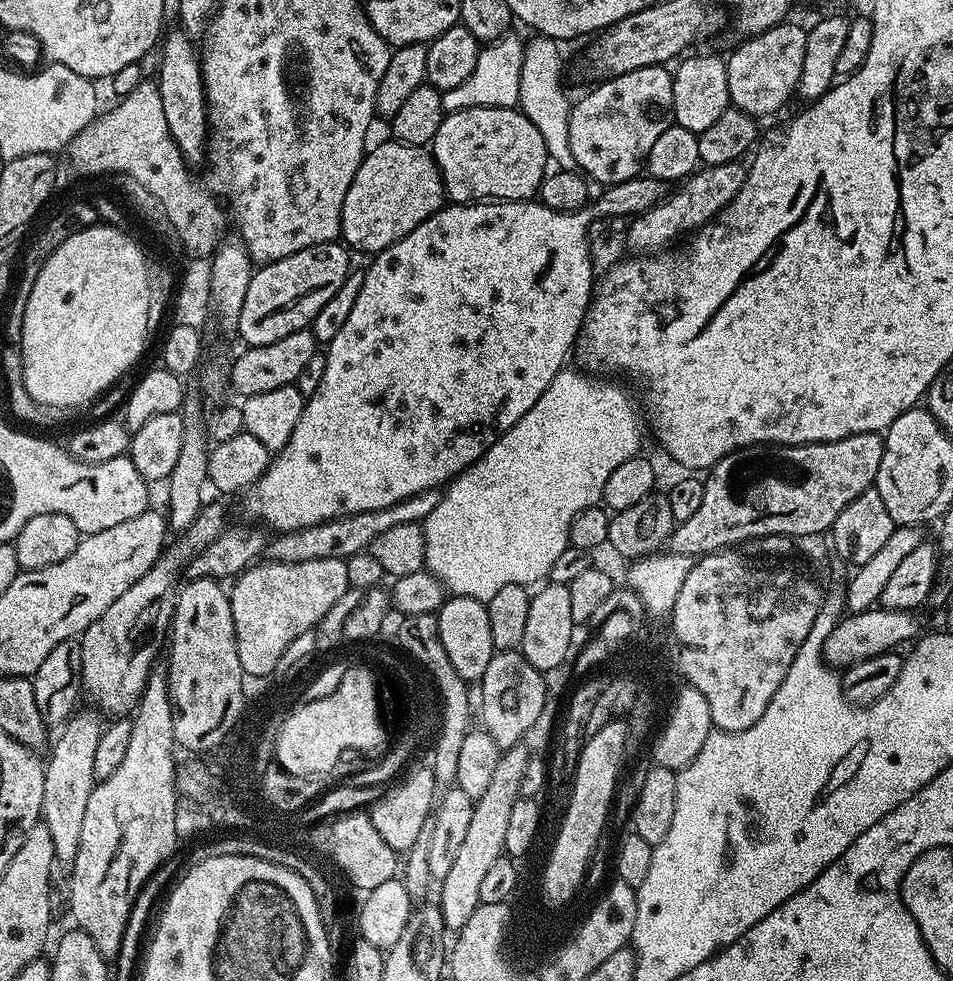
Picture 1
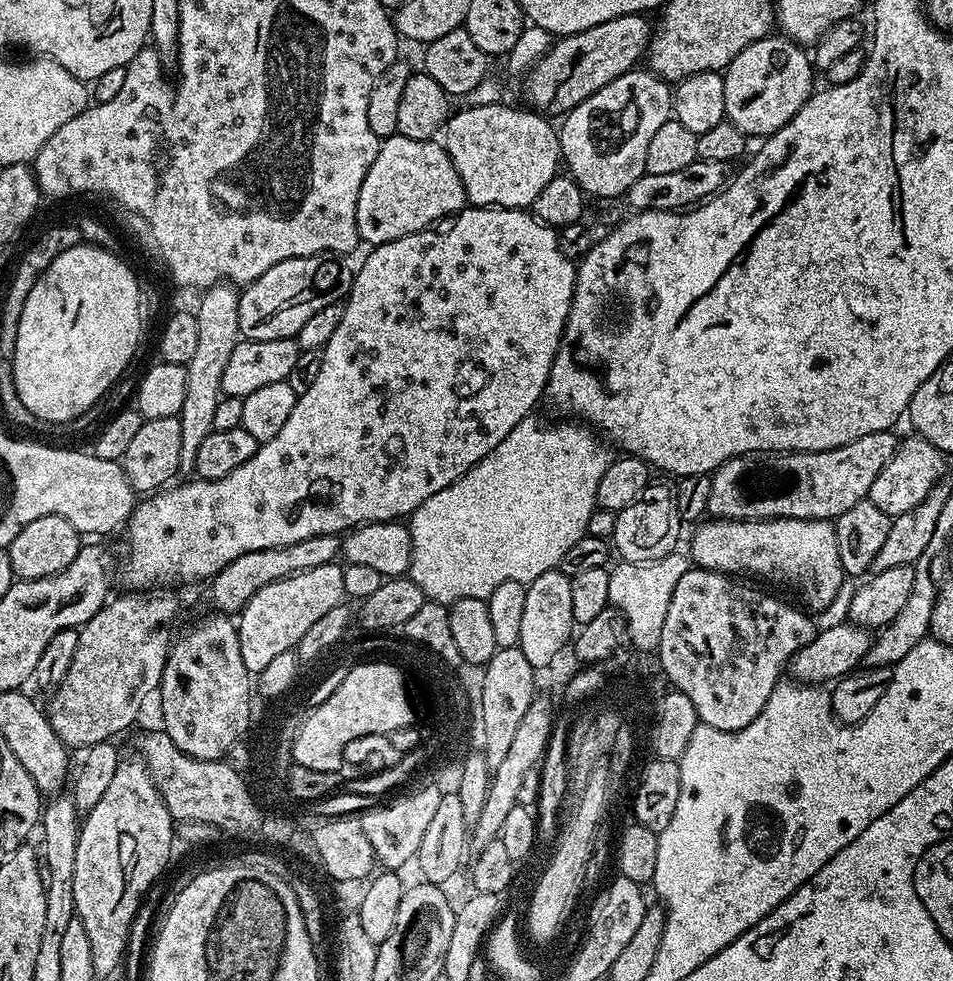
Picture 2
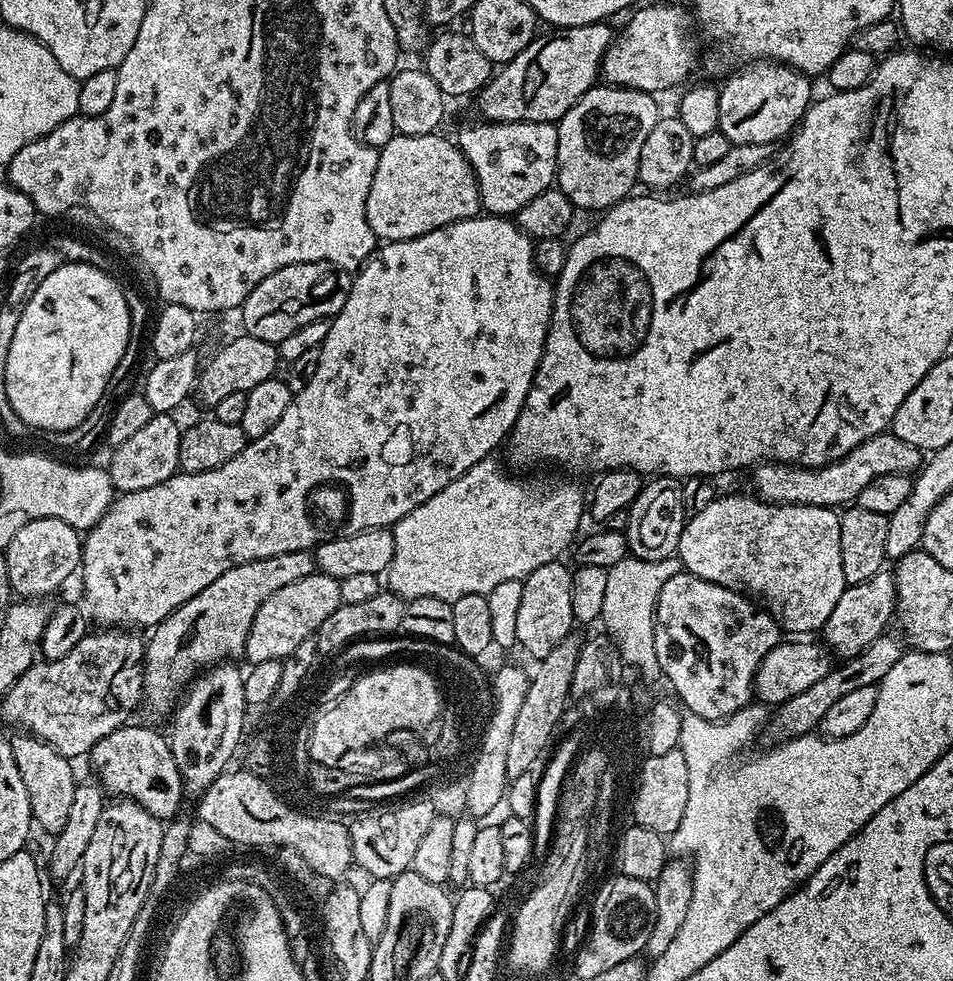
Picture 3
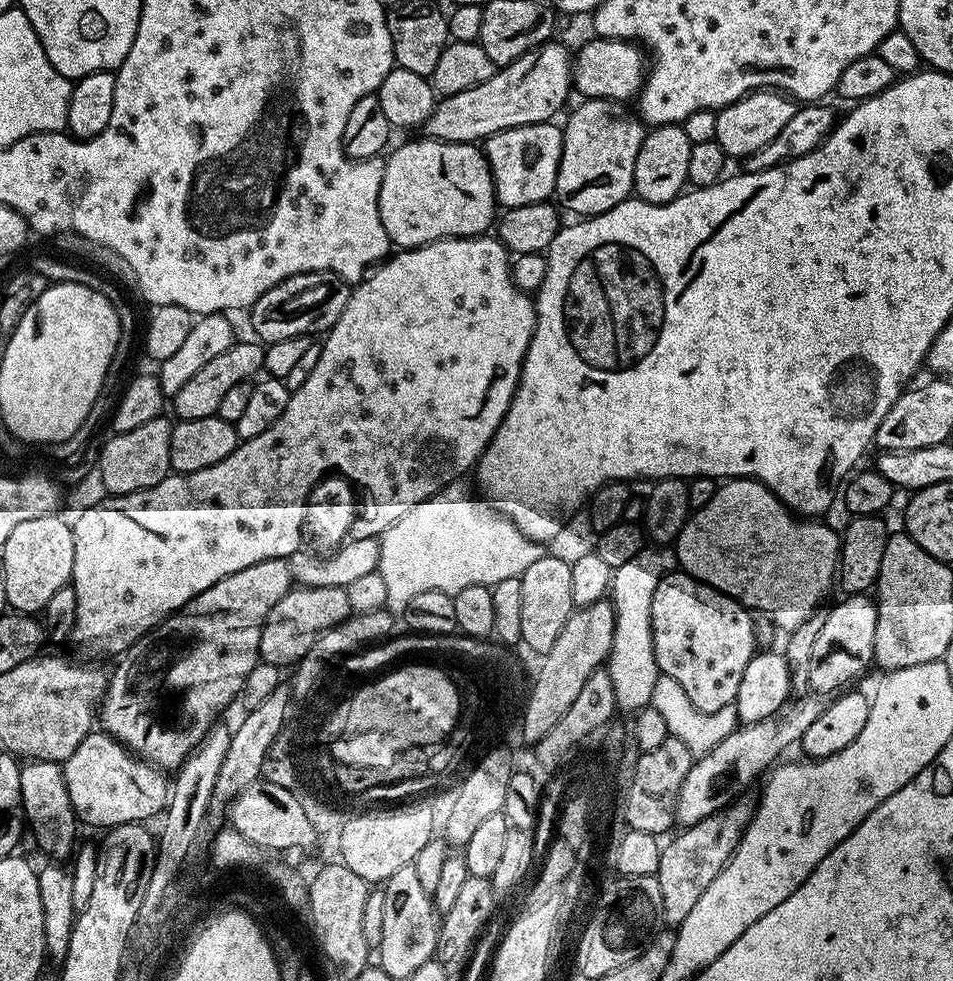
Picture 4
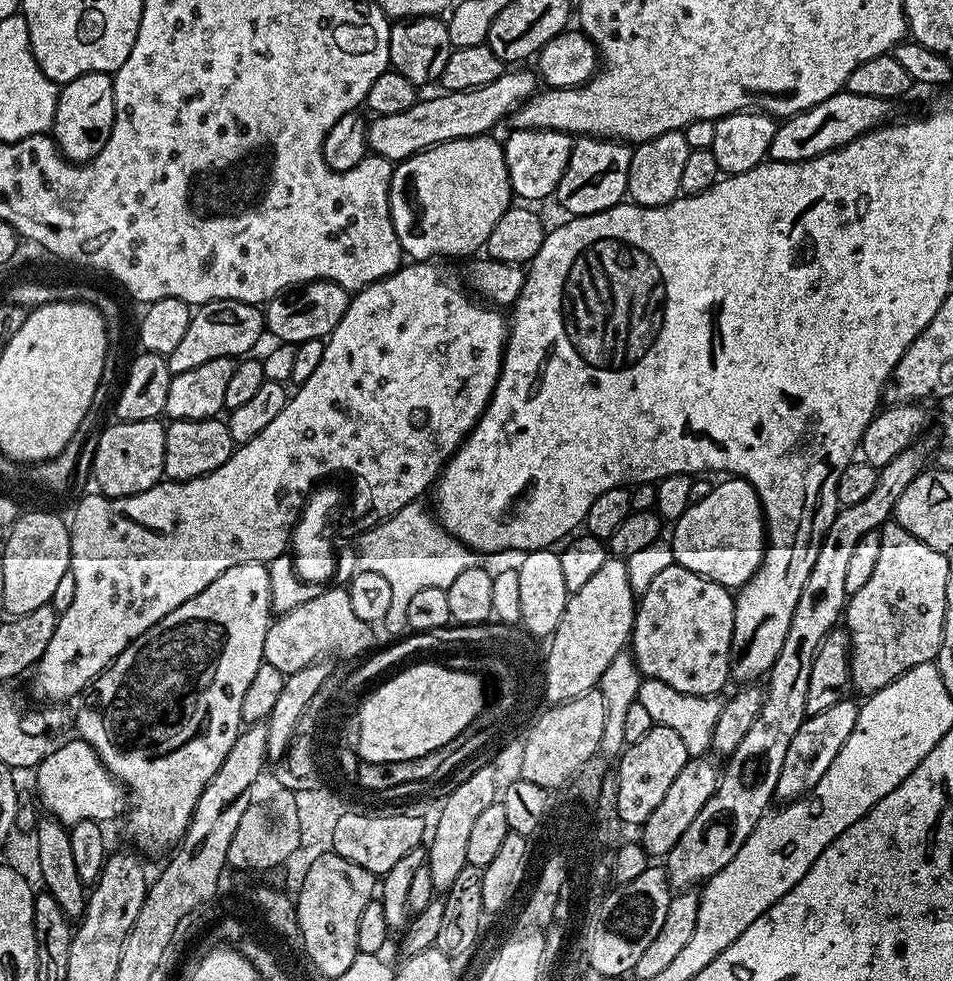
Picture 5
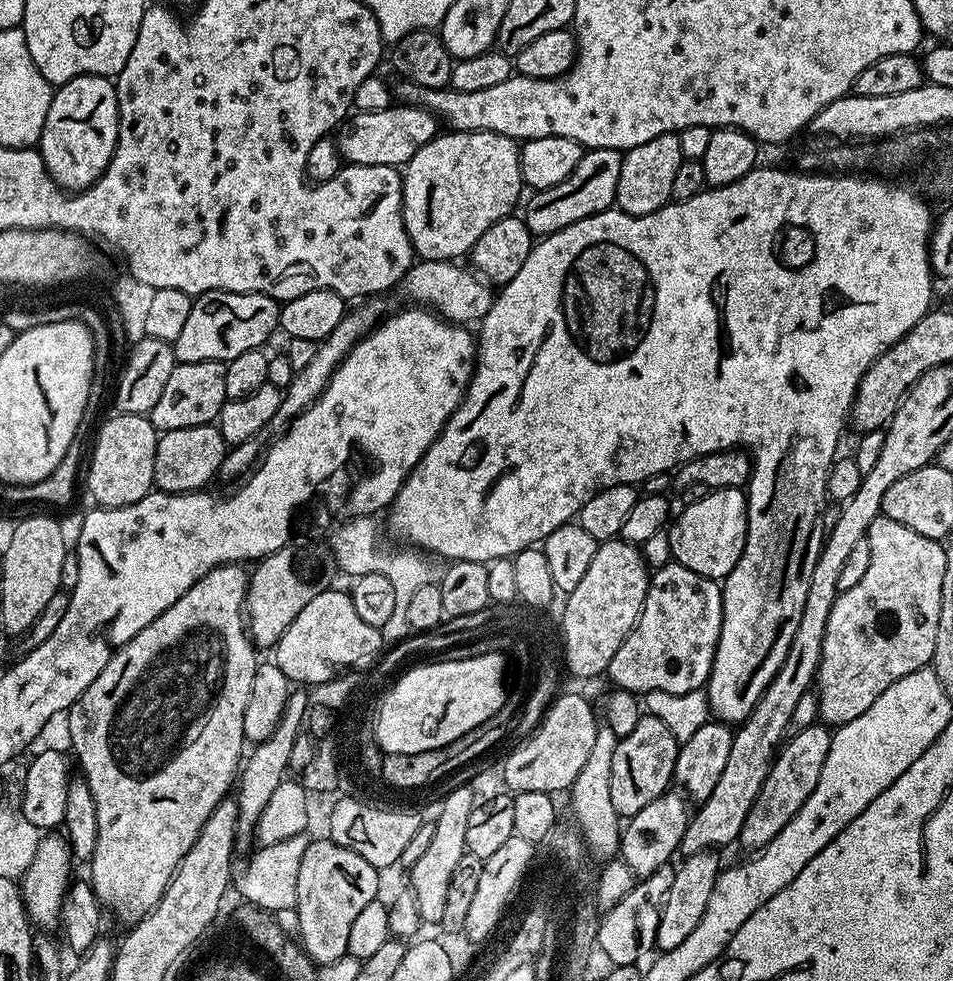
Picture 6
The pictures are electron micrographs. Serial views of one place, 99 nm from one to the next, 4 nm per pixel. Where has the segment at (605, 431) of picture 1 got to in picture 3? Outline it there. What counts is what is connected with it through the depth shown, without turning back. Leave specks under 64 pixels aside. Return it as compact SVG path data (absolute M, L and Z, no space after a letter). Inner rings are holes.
M496 458L479 460L477 464L470 466L470 470L466 470L466 474L454 478L454 482L450 482L450 486L438 490L438 494L434 494L434 498L422 502L422 506L418 506L414 510L410 510L410 514L406 514L395 524L392 528L394 558L390 562L386 573L386 584L391 591L403 598L405 602L414 598L442 598L451 602L462 598L466 594L487 596L490 590L494 590L494 586L499 586L500 583L510 582L511 580L523 580L525 576L530 575L534 570L538 570L538 566L548 563L550 558L563 557L564 520L570 519L572 516L572 500L580 500L583 496L585 499L585 489L583 492L572 480L548 480L545 484L531 484L528 480L519 480L516 476L508 476L507 470L509 471L509 469L504 468L500 468Z

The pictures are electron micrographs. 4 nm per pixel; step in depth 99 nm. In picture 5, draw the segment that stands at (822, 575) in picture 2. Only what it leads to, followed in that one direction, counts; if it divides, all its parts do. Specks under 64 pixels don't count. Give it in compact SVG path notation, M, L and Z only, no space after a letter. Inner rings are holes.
M724 478L721 484L717 483L710 490L710 494L707 498L702 498L702 502L697 504L689 503L688 507L685 508L684 513L679 516L679 518L674 521L674 527L676 528L672 532L672 537L670 537L670 543L672 545L672 558L675 563L680 564L686 570L690 570L694 574L699 576L704 576L708 580L713 580L718 582L724 588L729 590L739 590L742 585L745 584L749 578L756 573L757 568L760 566L760 557L764 551L764 545L766 543L766 529L764 526L764 513L760 510L760 499L756 497L756 491L748 485L747 480L741 480L739 478Z

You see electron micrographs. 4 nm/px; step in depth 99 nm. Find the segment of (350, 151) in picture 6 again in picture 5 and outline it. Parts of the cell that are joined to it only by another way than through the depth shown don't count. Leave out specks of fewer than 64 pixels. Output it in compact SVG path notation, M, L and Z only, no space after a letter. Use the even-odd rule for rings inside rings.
M520 70L505 71L494 82L469 92L444 92L440 96L430 97L429 100L417 99L416 104L402 114L376 116L368 125L369 149L383 159L399 162L409 160L419 152L433 148L435 144L491 133L491 128L499 120L504 120L507 116L509 119L537 91L538 76L535 71L516 71Z

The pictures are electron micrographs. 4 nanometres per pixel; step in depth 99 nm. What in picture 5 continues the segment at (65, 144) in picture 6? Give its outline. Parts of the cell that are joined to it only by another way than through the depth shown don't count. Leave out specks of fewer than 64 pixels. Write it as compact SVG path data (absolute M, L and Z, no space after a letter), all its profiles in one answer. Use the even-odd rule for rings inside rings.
M91 72L74 78L60 88L60 101L50 132L60 152L74 164L83 164L100 153L112 133L114 114L114 86L107 72Z

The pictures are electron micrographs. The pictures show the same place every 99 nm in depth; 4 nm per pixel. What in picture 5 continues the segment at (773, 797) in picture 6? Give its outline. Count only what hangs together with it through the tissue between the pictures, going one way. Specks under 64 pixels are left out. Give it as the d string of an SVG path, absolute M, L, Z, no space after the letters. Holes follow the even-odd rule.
M845 698L830 706L830 710L822 710L822 714L805 716L802 726L798 726L798 734L790 738L786 759L782 761L782 774L778 774L775 794L777 801L799 800L801 796L807 796L815 784L822 782L822 774L830 770L830 762L838 758L838 750L842 750L846 738L850 738L850 730L854 730L857 711L857 701Z

